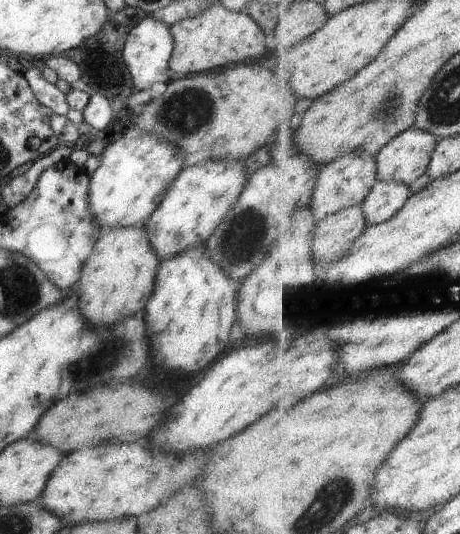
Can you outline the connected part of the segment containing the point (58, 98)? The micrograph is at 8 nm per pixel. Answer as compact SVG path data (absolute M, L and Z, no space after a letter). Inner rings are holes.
M41 66L21 69L23 76L28 82L34 97L44 106L50 108L53 114L65 115L69 105L66 103L65 95L48 81L40 76Z

